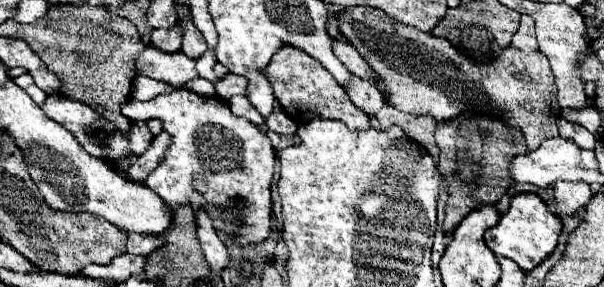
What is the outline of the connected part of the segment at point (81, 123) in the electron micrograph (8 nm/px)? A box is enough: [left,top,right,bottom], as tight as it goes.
[41,94,153,162]

